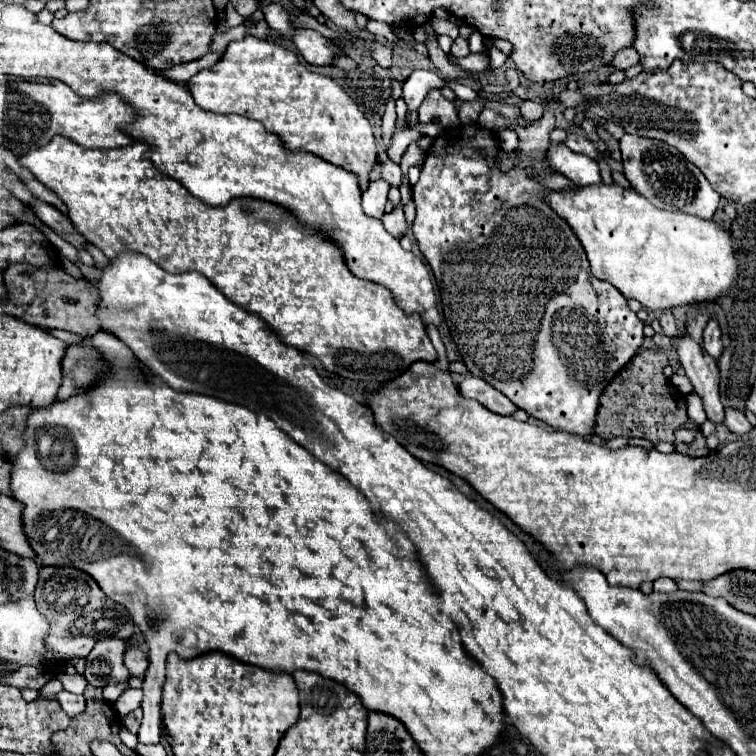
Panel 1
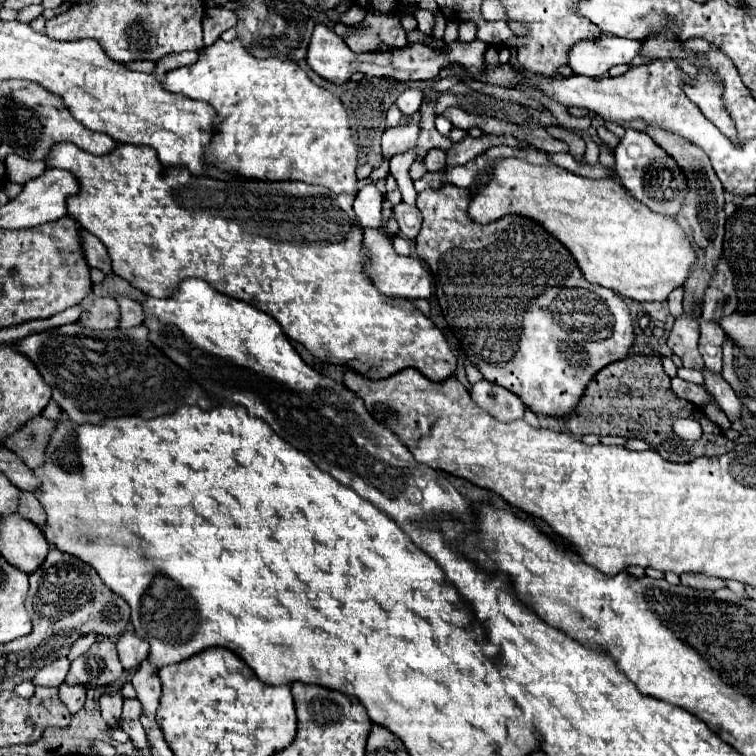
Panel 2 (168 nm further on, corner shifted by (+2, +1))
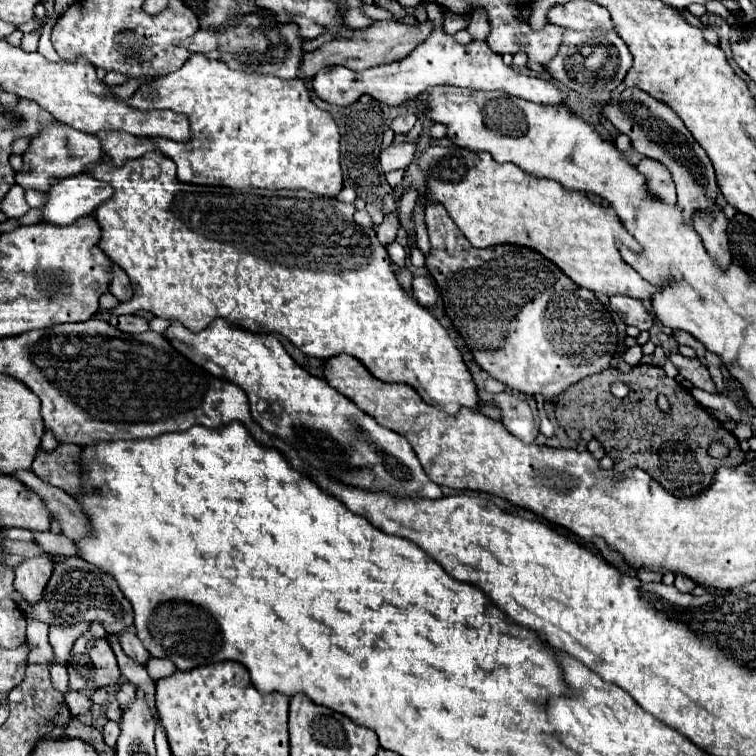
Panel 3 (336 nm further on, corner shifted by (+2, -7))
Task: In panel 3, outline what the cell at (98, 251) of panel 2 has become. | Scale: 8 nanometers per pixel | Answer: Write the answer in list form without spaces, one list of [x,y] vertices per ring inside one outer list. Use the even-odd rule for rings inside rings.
[[[113,267],[113,281],[111,281],[111,287],[109,291],[123,303],[123,301],[129,301],[133,297],[133,289],[131,289],[131,283],[129,283],[129,277],[127,273],[121,269],[121,267]]]

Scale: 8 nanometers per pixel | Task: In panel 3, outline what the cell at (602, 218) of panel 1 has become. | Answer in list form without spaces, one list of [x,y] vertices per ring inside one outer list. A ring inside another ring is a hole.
[[[429,145],[427,149],[417,153],[415,161],[419,171],[423,173],[427,201],[443,205],[473,247],[485,249],[485,247],[495,247],[499,243],[529,247],[545,255],[545,259],[553,261],[573,283],[593,293],[629,295],[633,299],[649,301],[651,295],[657,291],[655,285],[651,285],[649,281],[643,281],[643,277],[633,267],[621,261],[615,241],[621,241],[635,253],[641,251],[641,245],[627,233],[627,229],[621,225],[621,221],[617,219],[611,207],[593,205],[587,199],[587,195],[579,191],[563,191],[563,187],[555,181],[535,179],[513,163],[503,163],[503,165],[495,163],[495,159],[489,153],[475,153],[461,147]]]

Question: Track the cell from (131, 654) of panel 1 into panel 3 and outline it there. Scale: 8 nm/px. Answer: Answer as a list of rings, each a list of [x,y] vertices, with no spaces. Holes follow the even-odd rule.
[[[123,631],[121,635],[119,635],[119,639],[121,639],[121,647],[123,647],[123,651],[131,657],[131,659],[135,659],[137,663],[147,663],[147,659],[149,659],[149,651],[143,647],[143,643],[137,639],[137,635],[133,633],[133,631]]]

